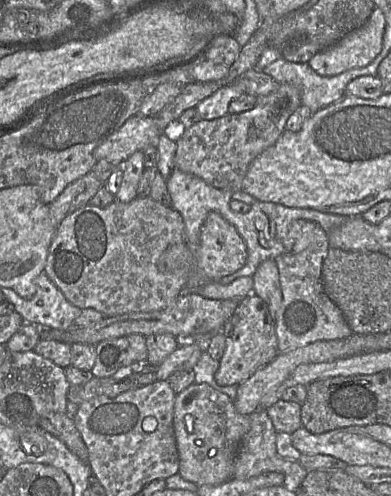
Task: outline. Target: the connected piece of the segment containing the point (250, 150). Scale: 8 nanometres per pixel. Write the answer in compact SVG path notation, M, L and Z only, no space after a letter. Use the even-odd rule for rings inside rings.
M286 83L268 95L257 96L251 110L228 113L213 120L199 120L185 129L176 141L174 167L201 178L215 188L242 191L242 183L252 161L279 139L288 118L300 105L300 90Z

